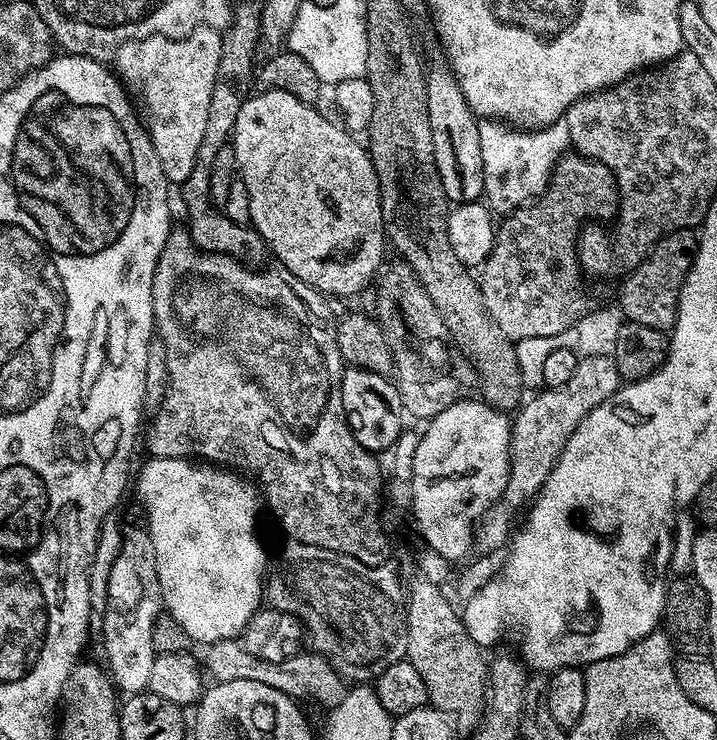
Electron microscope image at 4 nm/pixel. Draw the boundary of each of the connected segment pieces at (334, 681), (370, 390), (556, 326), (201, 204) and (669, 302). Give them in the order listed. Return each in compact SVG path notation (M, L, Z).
M239 639L219 640L207 645L205 656L202 656L202 668L215 683L238 682L249 680L250 682L266 682L266 686L274 686L274 690L282 690L293 698L305 696L308 700L317 700L324 710L331 710L342 702L346 691L345 677L335 672L331 663L319 654L304 656L297 654L286 658L282 662L266 662L262 658L254 658L242 647Z
M348 366L342 374L340 393L344 417L356 441L373 454L387 453L399 438L400 432L406 428L395 383L389 377L379 376L365 368Z
M564 154L557 159L553 170L552 176L548 179L548 186L535 197L531 202L512 209L503 217L504 220L499 221L498 227L495 229L495 236L493 238L493 248L489 252L487 260L482 265L482 271L479 273L478 283L480 286L480 293L482 294L482 302L486 306L486 310L490 314L490 318L498 326L498 330L502 330L502 334L506 334L506 338L512 340L512 332L532 332L529 341L540 342L543 338L556 336L567 328L573 327L577 320L586 312L589 307L588 300L584 296L580 296L580 280L582 281L582 273L580 270L580 263L576 257L576 238L581 231L580 223L583 220L608 220L611 221L615 217L616 210L620 206L620 191L616 188L616 177L613 176L611 170L607 168L600 160L592 160L589 156L582 156L579 154Z
M236 4L232 22L223 33L222 54L218 62L218 74L214 82L214 90L210 94L210 115L206 118L206 134L202 138L202 146L198 146L196 165L190 170L190 178L179 185L178 192L184 199L184 208L188 211L186 231L197 248L202 252L214 252L221 256L233 256L252 266L265 263L266 245L259 232L248 224L239 224L227 216L223 210L213 204L210 196L210 168L218 150L232 139L232 131L236 125L236 115L243 106L246 93L249 91L247 80L254 76L252 59L256 56L260 44L260 13L257 5Z
M688 230L670 232L657 244L652 245L648 255L637 263L640 265L625 278L624 285L620 288L618 305L631 323L650 326L662 333L667 333L676 325L676 307L680 301L680 291L688 271L692 268L692 258L697 247L697 237Z

